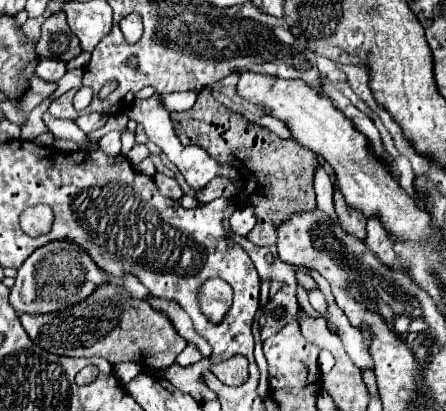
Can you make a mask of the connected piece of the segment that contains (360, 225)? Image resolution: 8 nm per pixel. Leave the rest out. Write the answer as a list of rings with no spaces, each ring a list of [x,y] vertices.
[[[338,189],[334,191],[334,207],[336,207],[336,215],[342,221],[342,229],[346,233],[354,235],[356,239],[364,241],[366,239],[366,219],[358,211],[352,211],[352,209],[346,207],[346,203],[344,203],[344,199],[342,199]]]

